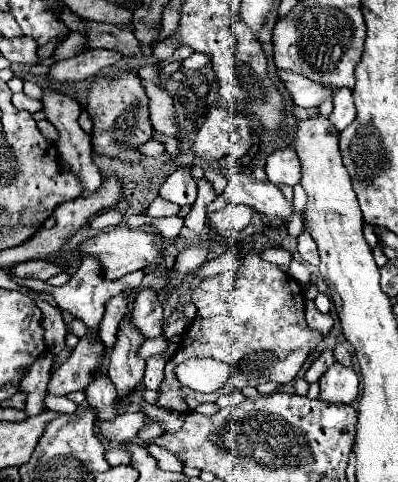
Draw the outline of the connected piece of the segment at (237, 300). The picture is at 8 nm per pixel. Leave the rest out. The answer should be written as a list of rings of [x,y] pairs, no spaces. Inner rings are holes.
[[[250,249],[242,257],[242,269],[238,273],[224,272],[216,277],[208,277],[200,281],[200,285],[192,291],[192,303],[198,307],[198,313],[192,321],[192,325],[186,329],[182,335],[182,343],[176,351],[176,355],[166,363],[166,379],[160,387],[160,399],[158,405],[170,411],[180,411],[184,413],[186,409],[192,411],[202,403],[216,401],[218,397],[230,393],[232,389],[242,389],[246,385],[258,387],[260,383],[290,383],[296,373],[300,371],[306,355],[318,345],[318,335],[306,327],[304,321],[304,291],[302,287],[284,271],[280,271],[276,265],[266,263],[260,257],[260,251]],[[192,357],[212,357],[216,361],[224,361],[230,367],[230,377],[226,385],[220,391],[214,393],[198,393],[192,389],[186,389],[178,379],[176,379],[176,367]]]

